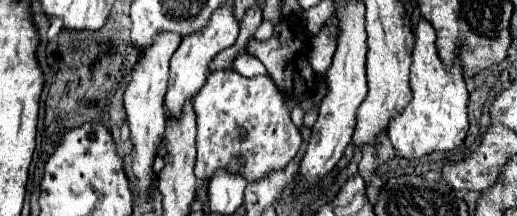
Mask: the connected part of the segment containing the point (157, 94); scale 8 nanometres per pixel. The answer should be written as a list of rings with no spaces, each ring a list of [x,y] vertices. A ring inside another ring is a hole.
[[[159,32],[153,38],[153,44],[145,48],[133,66],[133,76],[131,82],[125,90],[125,110],[127,110],[127,124],[131,130],[131,140],[133,140],[133,156],[131,156],[131,172],[135,174],[137,190],[141,198],[147,198],[153,184],[155,184],[155,174],[151,170],[153,160],[157,156],[157,146],[161,144],[161,134],[165,132],[165,92],[167,92],[167,80],[169,80],[169,60],[171,54],[177,50],[181,44],[181,36],[177,32]]]

